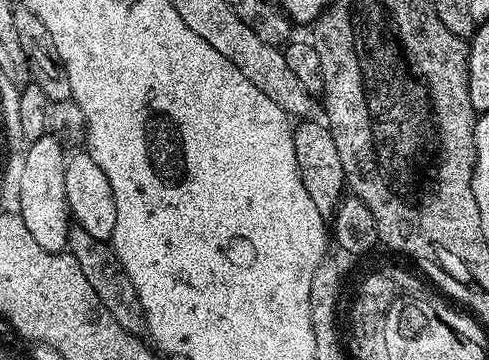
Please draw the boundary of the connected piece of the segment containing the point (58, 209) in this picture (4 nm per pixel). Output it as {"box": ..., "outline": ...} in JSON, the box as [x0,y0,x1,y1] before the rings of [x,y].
{"box":[19,135,73,253],"outline":[[[46,135],[26,146],[25,167],[22,168],[19,217],[29,235],[45,251],[62,253],[68,248],[67,237],[73,226],[65,193],[65,169],[68,158],[63,155],[64,144],[55,135]]]}

